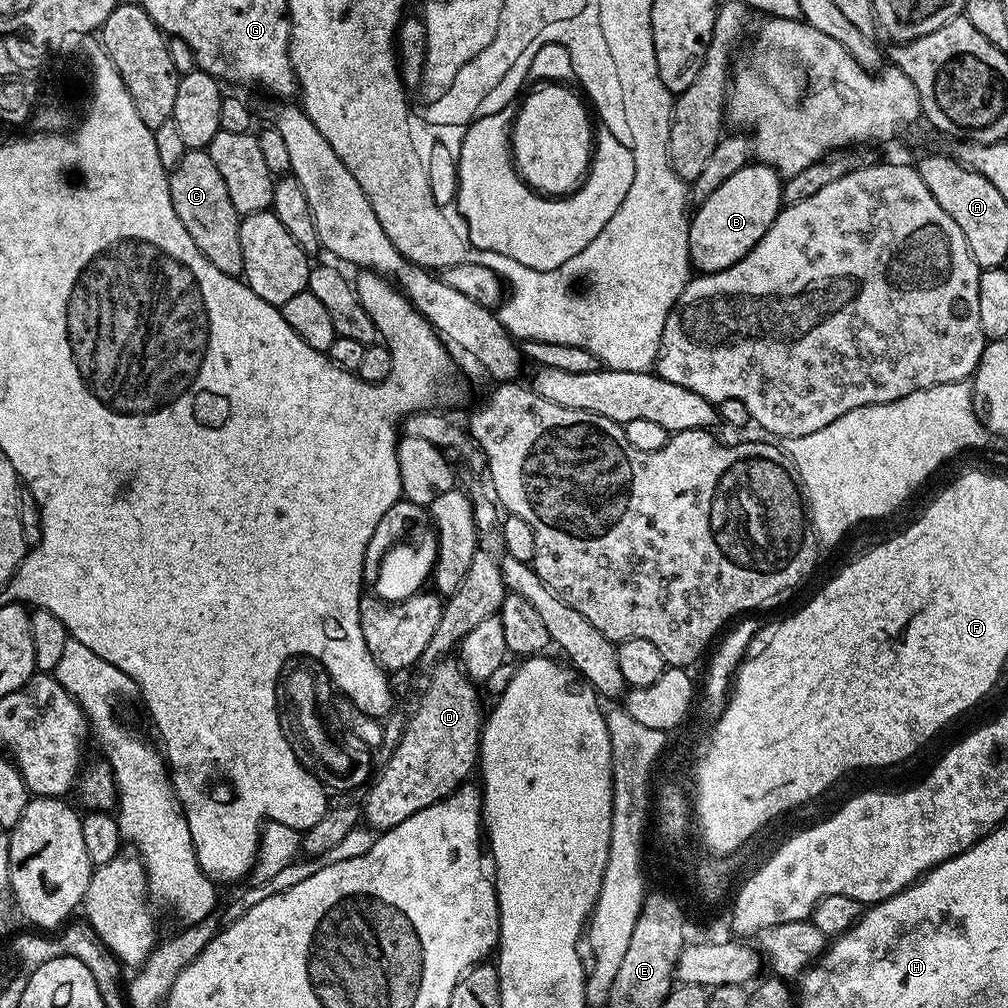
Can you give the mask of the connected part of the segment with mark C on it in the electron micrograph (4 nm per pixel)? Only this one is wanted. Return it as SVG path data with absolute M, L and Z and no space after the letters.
M202 148L185 151L182 162L168 172L168 185L174 214L178 214L182 226L186 226L186 234L194 238L194 246L198 246L222 274L239 277L244 271L240 241L242 217L234 210L234 202L230 202L230 190L226 190L226 182L218 166L214 166L214 158Z

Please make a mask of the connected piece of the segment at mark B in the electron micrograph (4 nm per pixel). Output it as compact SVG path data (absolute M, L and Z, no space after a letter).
M749 162L738 174L730 174L706 202L702 202L691 213L688 222L688 259L692 262L692 267L697 273L721 272L734 262L738 262L756 243L770 230L774 218L780 213L782 201L780 199L780 189L782 187L782 177L768 164L759 162Z

